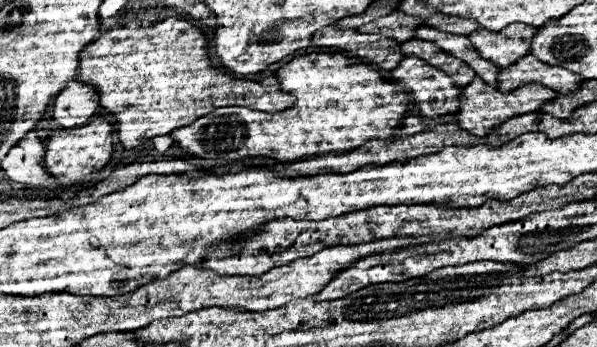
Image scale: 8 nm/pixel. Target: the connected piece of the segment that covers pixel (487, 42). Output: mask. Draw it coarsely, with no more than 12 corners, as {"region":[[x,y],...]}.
{"region":[[515,22],[469,34],[483,58],[505,68],[529,54],[537,28]]}

